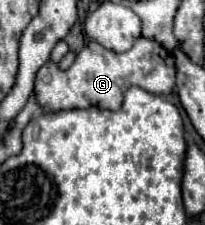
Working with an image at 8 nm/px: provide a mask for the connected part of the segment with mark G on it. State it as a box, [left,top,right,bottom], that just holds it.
[34,37,176,111]

